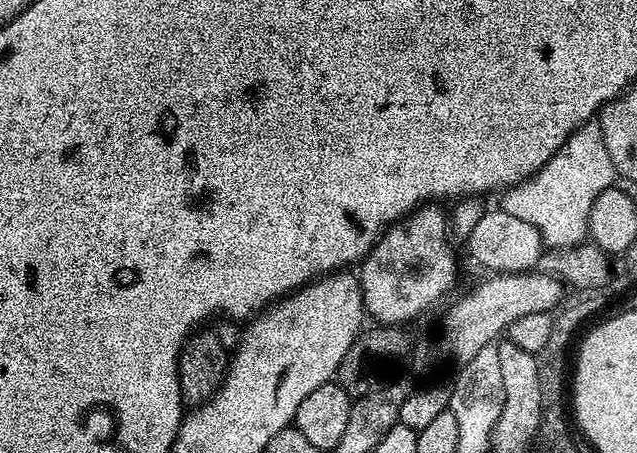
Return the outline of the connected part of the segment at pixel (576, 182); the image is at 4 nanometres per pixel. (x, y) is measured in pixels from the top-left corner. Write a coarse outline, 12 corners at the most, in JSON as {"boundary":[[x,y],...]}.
{"boundary":[[599,120],[578,127],[498,205],[549,250],[589,240],[617,181]]}

